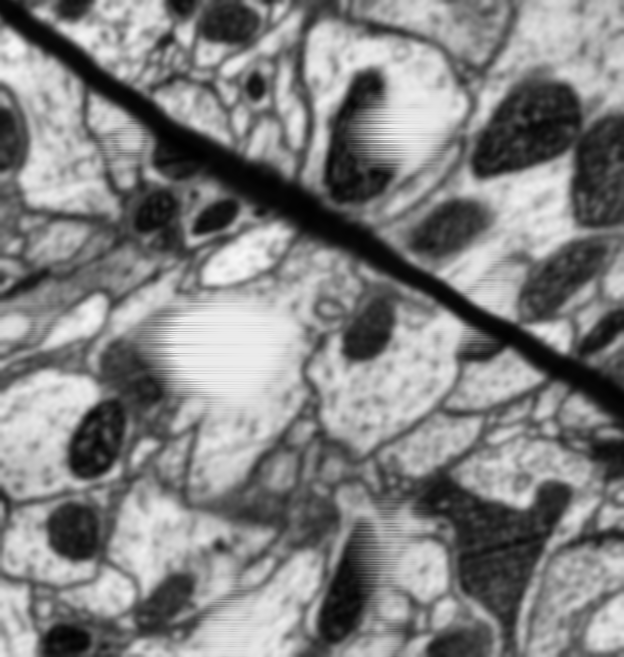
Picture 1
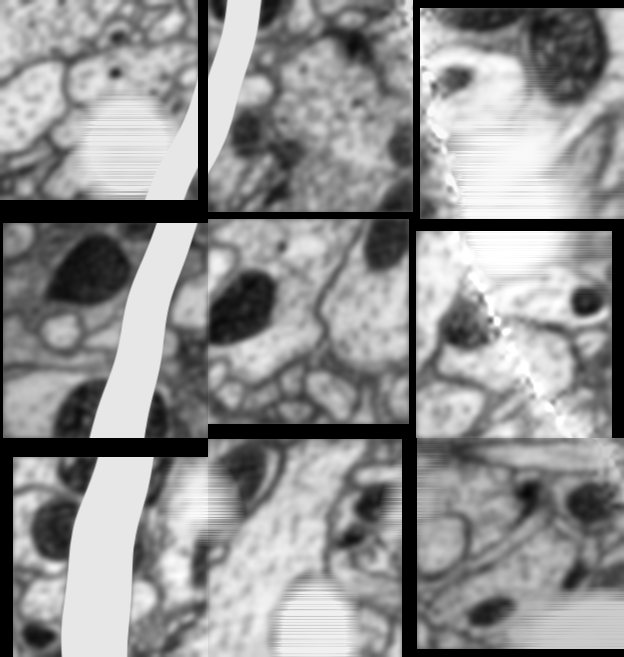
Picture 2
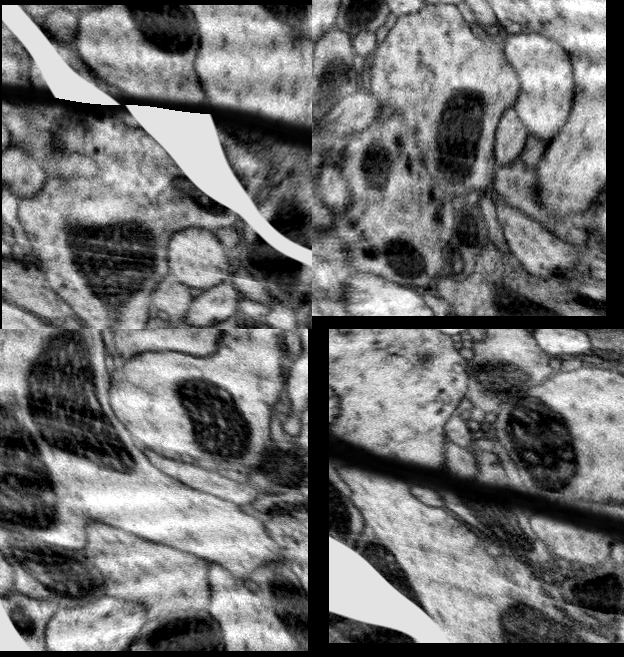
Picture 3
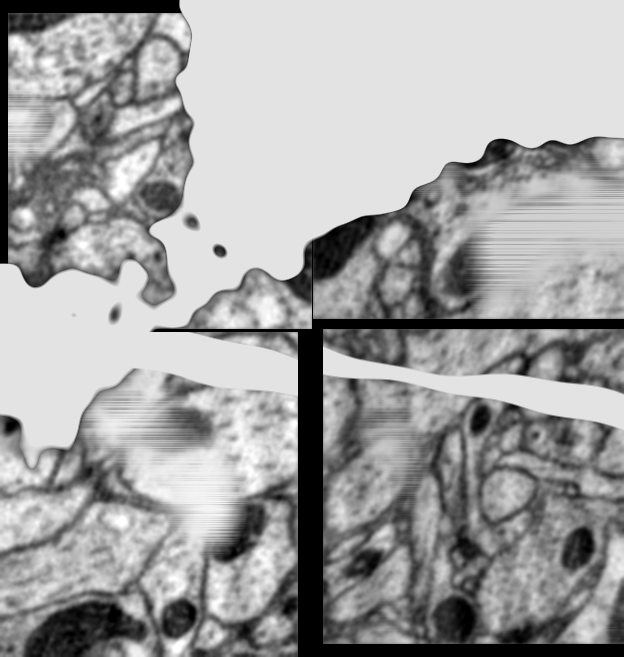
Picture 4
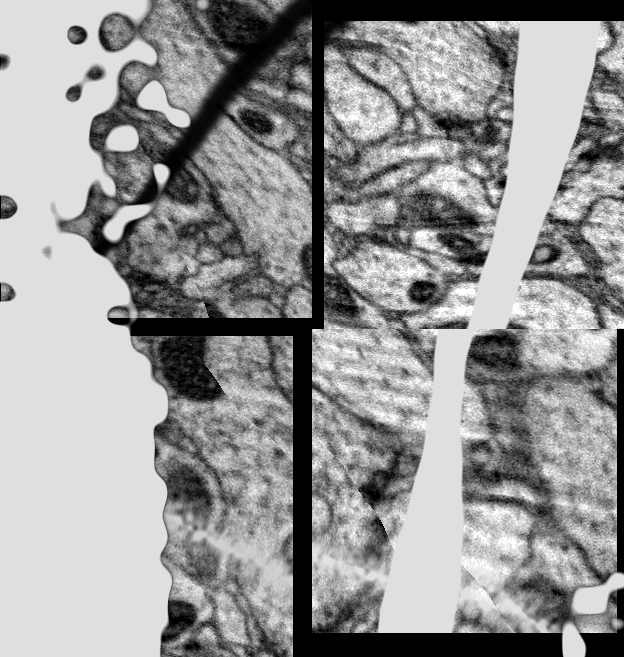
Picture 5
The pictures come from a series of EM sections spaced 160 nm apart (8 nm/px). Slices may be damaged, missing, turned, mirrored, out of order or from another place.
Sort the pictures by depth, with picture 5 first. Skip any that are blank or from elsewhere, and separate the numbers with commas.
5, 4, 2, 3, 1

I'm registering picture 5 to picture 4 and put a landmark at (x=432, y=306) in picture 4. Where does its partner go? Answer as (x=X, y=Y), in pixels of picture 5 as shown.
(x=213, y=198)

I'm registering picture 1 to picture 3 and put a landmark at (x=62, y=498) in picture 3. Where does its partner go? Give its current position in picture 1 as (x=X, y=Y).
(x=558, y=194)

